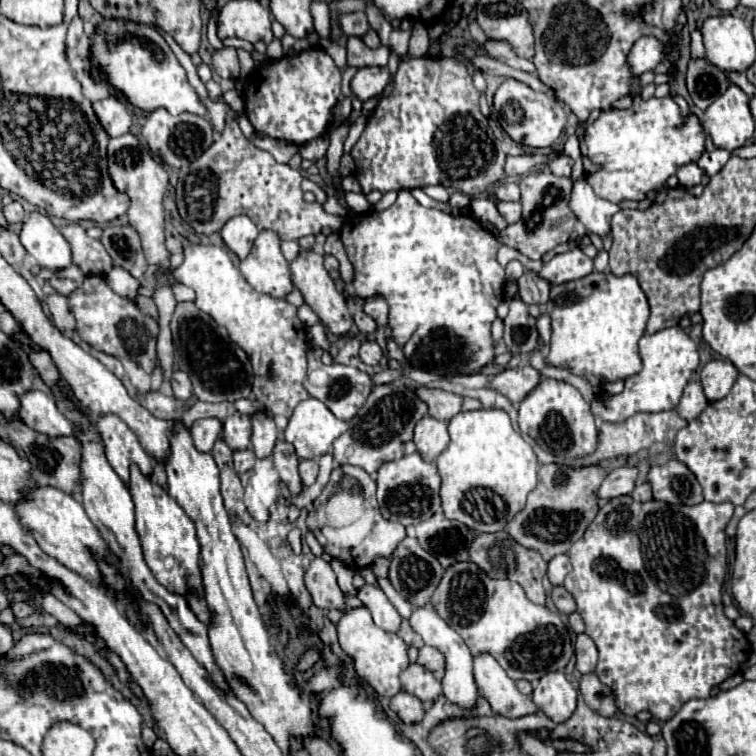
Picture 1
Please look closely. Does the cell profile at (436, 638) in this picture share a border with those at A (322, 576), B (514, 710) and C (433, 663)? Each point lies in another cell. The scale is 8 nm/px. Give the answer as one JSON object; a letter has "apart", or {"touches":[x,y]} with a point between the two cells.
{"A":"apart","B":{"touches":[473,677]},"C":{"touches":[442,653]}}

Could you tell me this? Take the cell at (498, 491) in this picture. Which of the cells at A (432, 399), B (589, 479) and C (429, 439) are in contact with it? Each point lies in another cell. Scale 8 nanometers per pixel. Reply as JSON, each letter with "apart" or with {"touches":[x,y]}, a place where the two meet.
{"A":{"touches":[454,415]},"B":{"touches":[521,509]},"C":{"touches":[443,449]}}

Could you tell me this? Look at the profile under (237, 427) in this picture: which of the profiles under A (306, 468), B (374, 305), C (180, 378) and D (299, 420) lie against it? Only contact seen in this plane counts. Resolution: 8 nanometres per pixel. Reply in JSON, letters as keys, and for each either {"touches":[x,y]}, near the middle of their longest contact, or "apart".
{"A":"apart","B":"apart","C":"apart","D":"apart"}

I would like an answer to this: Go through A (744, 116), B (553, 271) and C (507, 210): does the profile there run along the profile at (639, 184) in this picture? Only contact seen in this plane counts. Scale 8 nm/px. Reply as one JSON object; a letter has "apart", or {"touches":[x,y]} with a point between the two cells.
{"A":{"touches":[703,129]},"B":"apart","C":"apart"}

